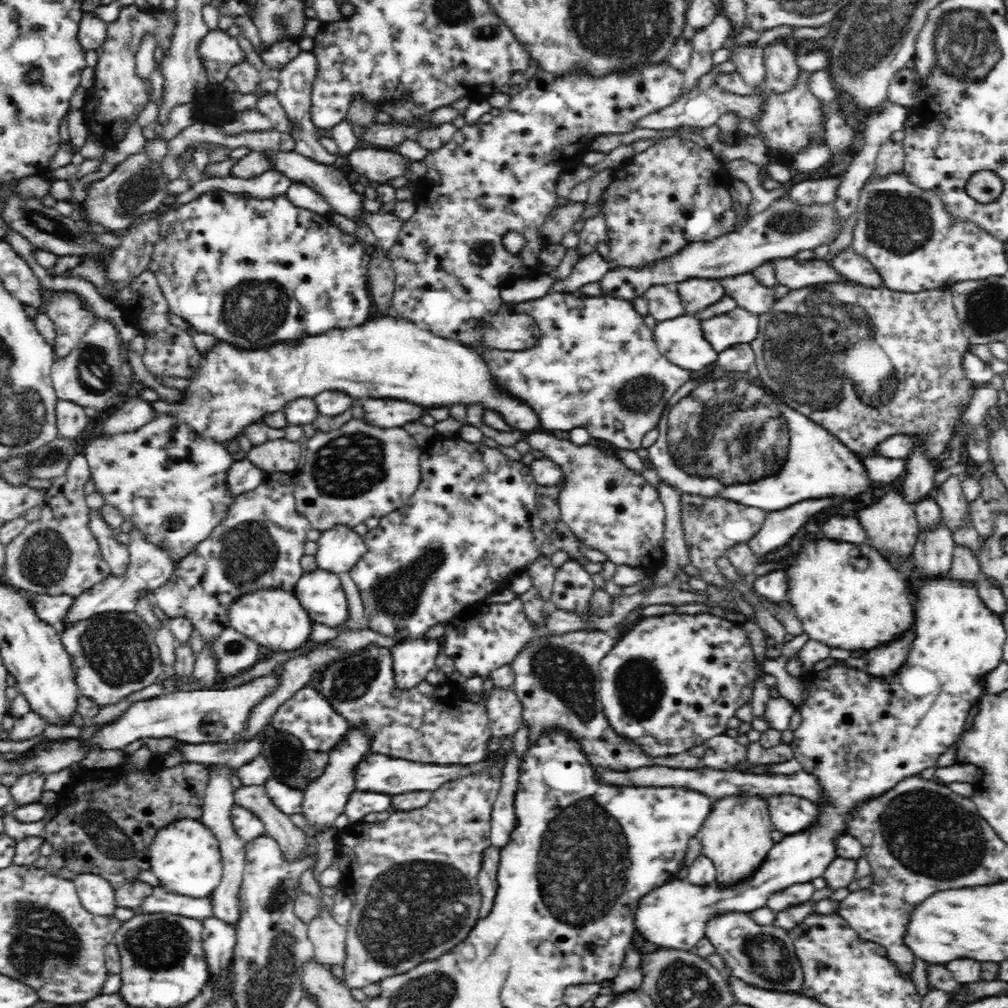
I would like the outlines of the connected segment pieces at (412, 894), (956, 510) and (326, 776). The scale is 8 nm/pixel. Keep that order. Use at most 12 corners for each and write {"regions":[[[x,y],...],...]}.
{"regions":[[[490,759],[336,829],[342,976],[436,958],[480,918]],[[950,472],[932,490],[952,530],[964,524],[969,508],[964,475]],[[362,720],[327,754],[307,784],[303,813],[333,827],[356,790],[358,768],[373,754]]]}

